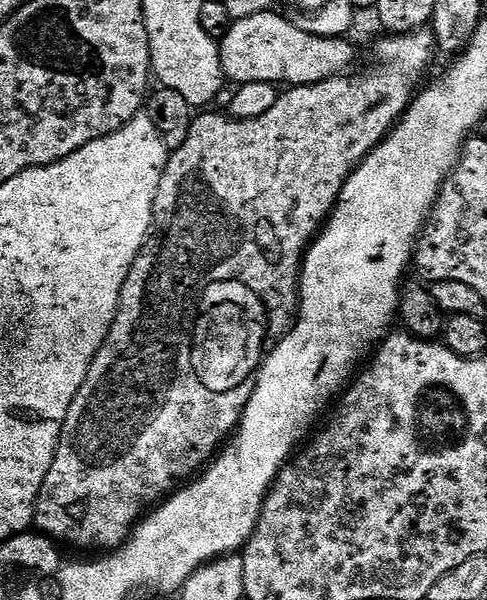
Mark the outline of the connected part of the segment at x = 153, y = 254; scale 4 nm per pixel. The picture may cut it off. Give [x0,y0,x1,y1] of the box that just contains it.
[34,28,436,552]

